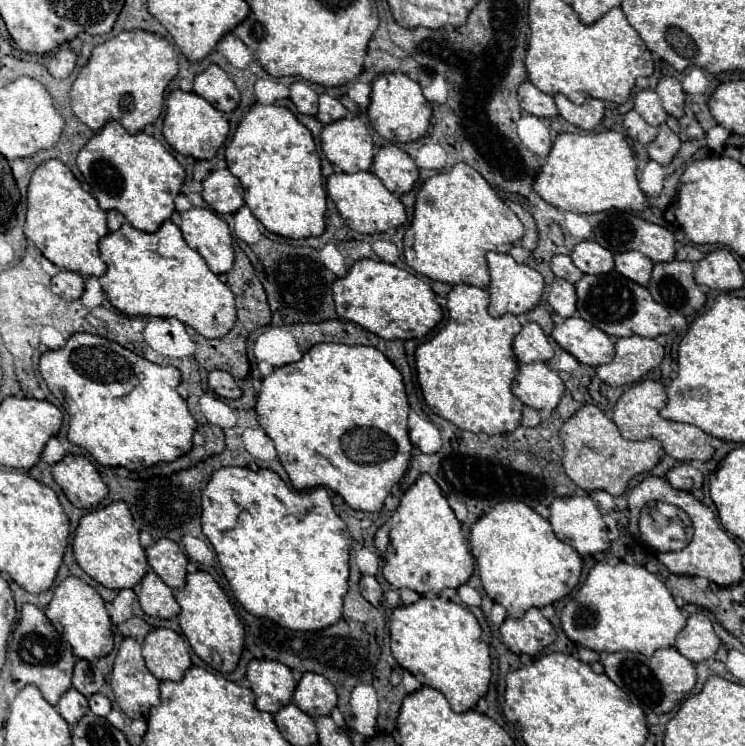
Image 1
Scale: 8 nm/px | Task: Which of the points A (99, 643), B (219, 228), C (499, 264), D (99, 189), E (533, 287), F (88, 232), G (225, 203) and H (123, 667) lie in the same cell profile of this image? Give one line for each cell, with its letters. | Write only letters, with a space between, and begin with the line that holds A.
A
B
C E
D
F
G
H

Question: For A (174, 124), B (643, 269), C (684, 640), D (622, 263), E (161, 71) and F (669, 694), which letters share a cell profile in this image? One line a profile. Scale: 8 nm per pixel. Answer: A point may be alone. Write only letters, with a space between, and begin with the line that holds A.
A
B D
C
E
F

